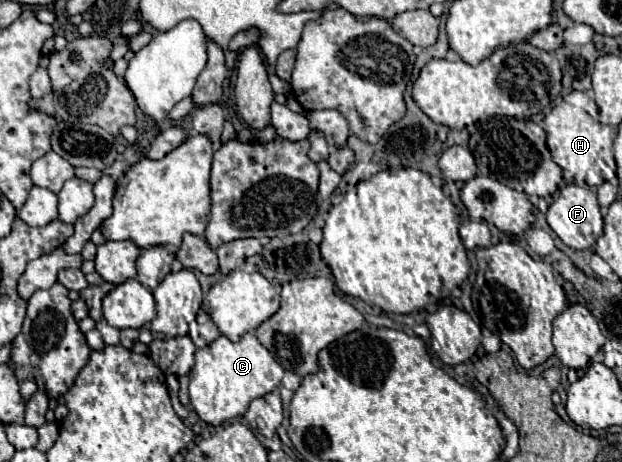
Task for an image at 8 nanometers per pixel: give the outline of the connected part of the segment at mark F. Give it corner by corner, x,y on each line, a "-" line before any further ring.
576,184
564,186
560,190
560,196
550,204
550,208
546,212
546,220
548,220
550,228
558,234
558,238
574,250
592,248
604,232
604,220
602,220
600,206
596,200
596,192
592,192
588,188
580,188

